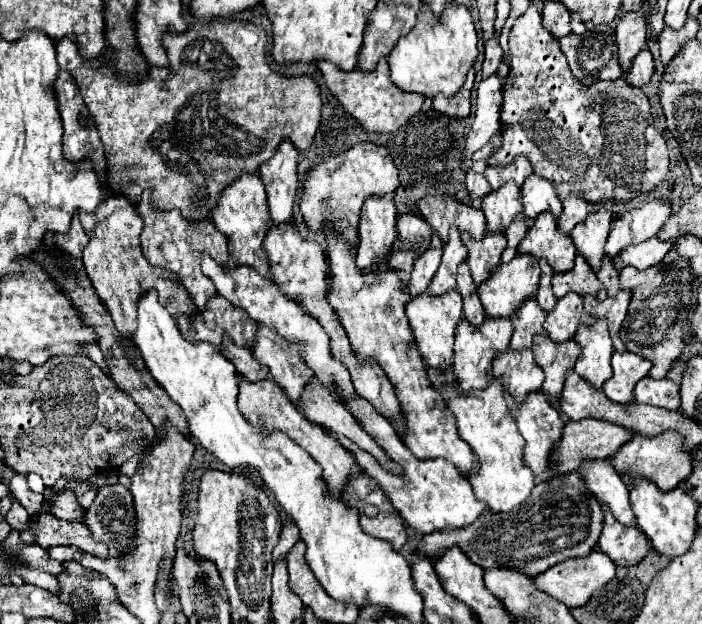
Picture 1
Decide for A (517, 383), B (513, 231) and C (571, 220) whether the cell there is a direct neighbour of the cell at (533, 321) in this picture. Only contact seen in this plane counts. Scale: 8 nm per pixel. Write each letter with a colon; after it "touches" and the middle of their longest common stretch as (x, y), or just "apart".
A: touches (519, 349)
B: apart
C: apart

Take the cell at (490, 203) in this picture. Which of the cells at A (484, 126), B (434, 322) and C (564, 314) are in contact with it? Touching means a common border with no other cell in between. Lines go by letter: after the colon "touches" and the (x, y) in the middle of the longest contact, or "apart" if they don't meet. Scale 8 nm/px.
A: apart
B: apart
C: apart

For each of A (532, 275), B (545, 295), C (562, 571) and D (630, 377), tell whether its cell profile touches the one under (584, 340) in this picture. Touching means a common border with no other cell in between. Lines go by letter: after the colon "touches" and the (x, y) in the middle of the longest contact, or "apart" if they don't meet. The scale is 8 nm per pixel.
A: apart
B: apart
C: apart
D: touches (611, 369)

